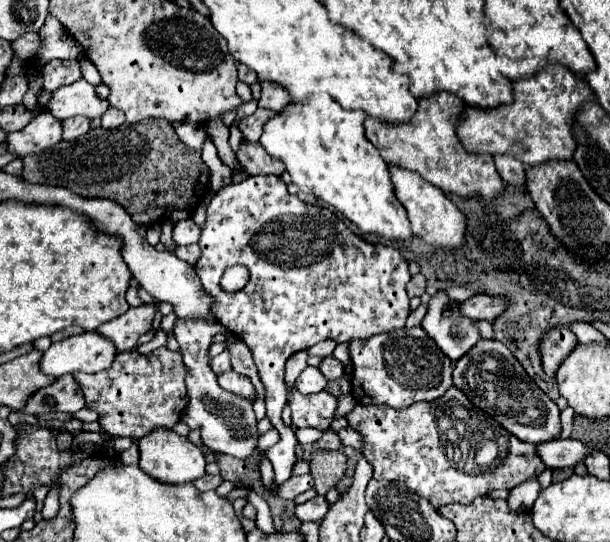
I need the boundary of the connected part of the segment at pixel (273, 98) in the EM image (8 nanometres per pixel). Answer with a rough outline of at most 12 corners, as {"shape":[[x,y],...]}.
{"shape":[[260,82],[260,108],[280,112],[292,98],[286,88]]}

